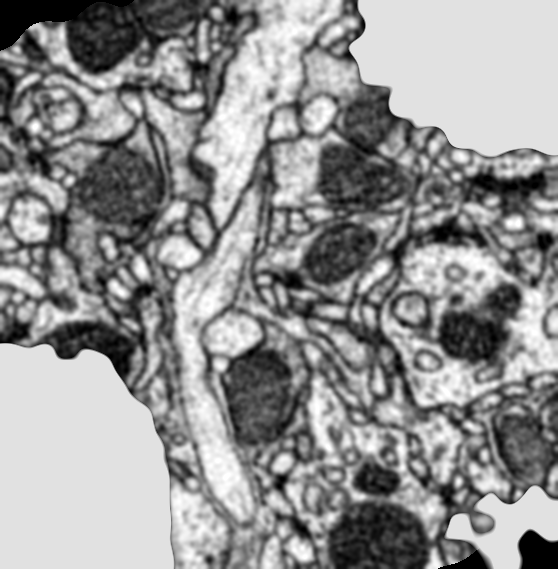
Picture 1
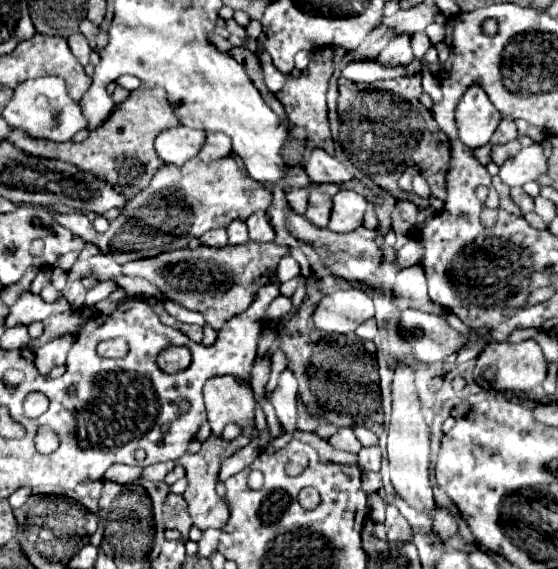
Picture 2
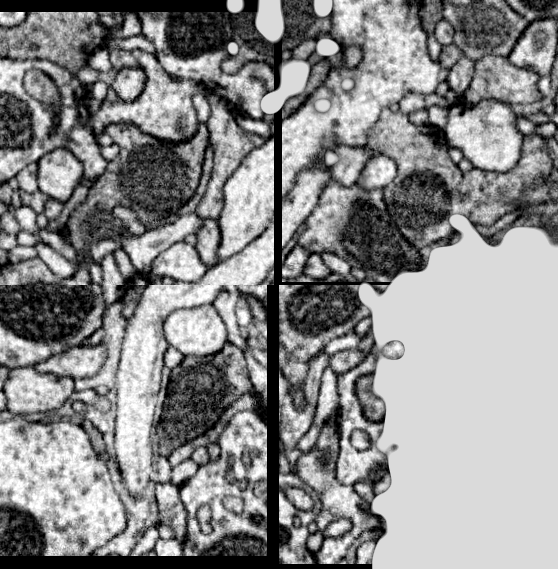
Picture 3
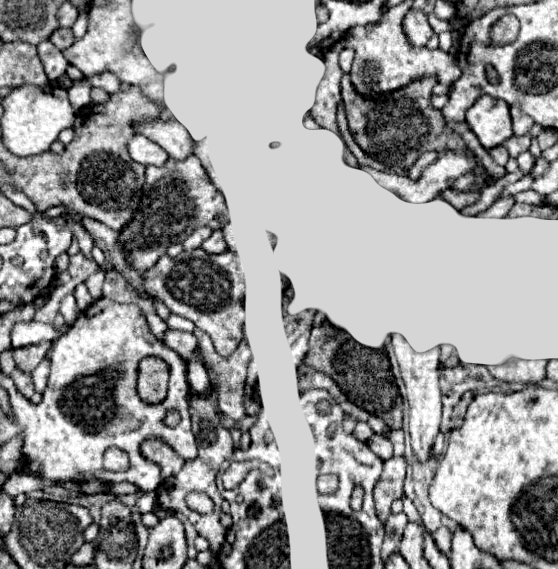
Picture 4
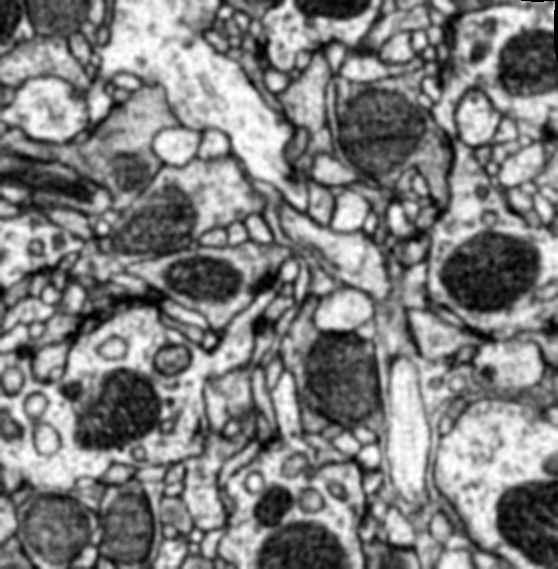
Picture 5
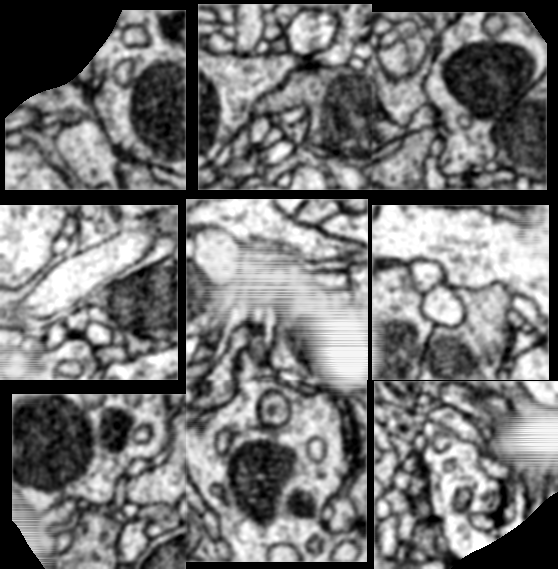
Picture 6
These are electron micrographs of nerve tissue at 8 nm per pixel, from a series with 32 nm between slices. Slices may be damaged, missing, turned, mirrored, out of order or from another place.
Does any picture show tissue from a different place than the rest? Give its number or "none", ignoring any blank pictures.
none

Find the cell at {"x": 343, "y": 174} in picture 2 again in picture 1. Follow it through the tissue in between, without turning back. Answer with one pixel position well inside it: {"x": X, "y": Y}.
{"x": 180, "y": 209}

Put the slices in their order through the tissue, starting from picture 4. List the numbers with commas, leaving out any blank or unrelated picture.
4, 3, 1, 6, 5, 2

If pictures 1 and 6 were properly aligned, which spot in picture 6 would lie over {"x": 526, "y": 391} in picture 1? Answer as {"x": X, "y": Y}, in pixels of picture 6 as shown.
{"x": 212, "y": 539}

